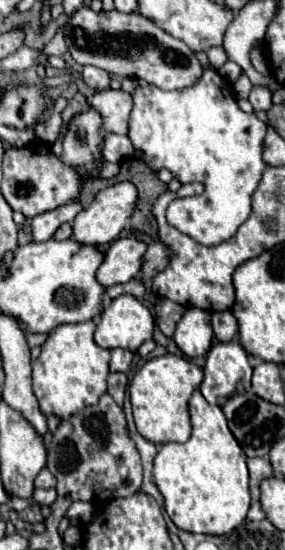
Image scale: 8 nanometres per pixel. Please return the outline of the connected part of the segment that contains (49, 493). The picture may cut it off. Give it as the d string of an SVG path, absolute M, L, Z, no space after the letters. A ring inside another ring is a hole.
M34 489L32 499L38 505L52 505L56 501L56 489Z

